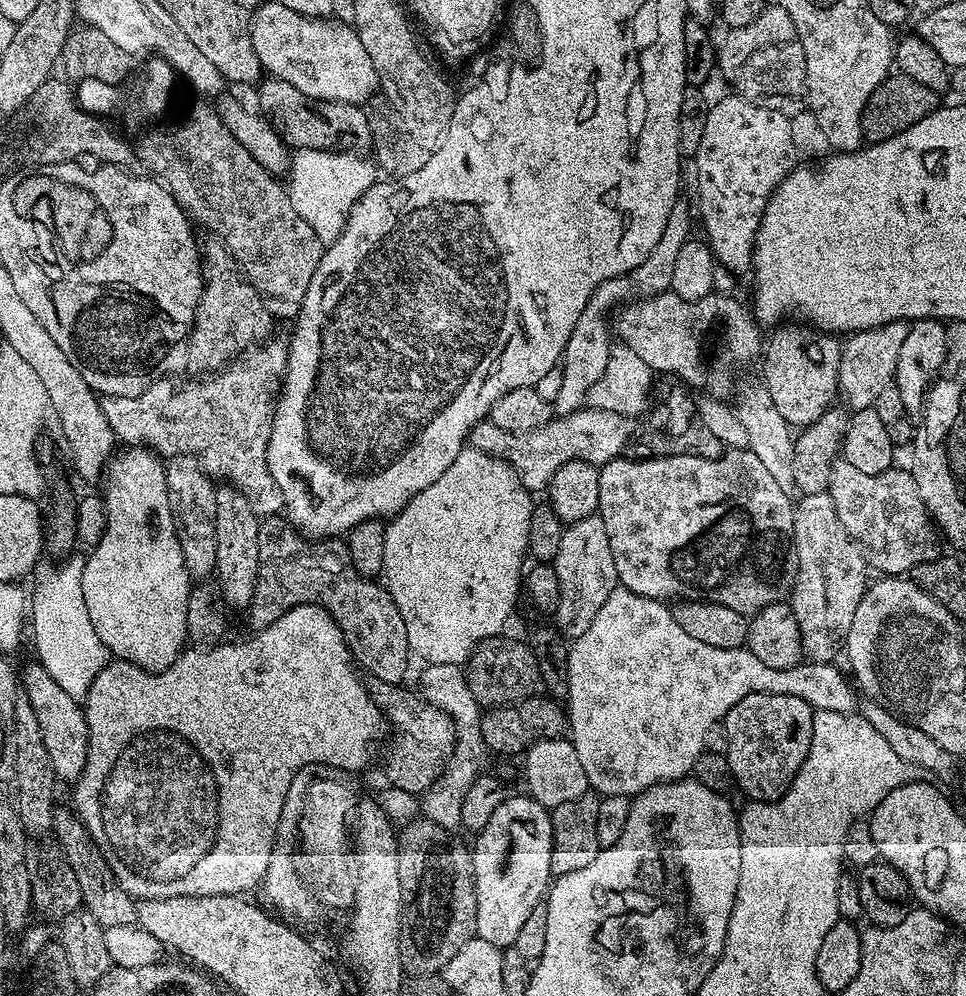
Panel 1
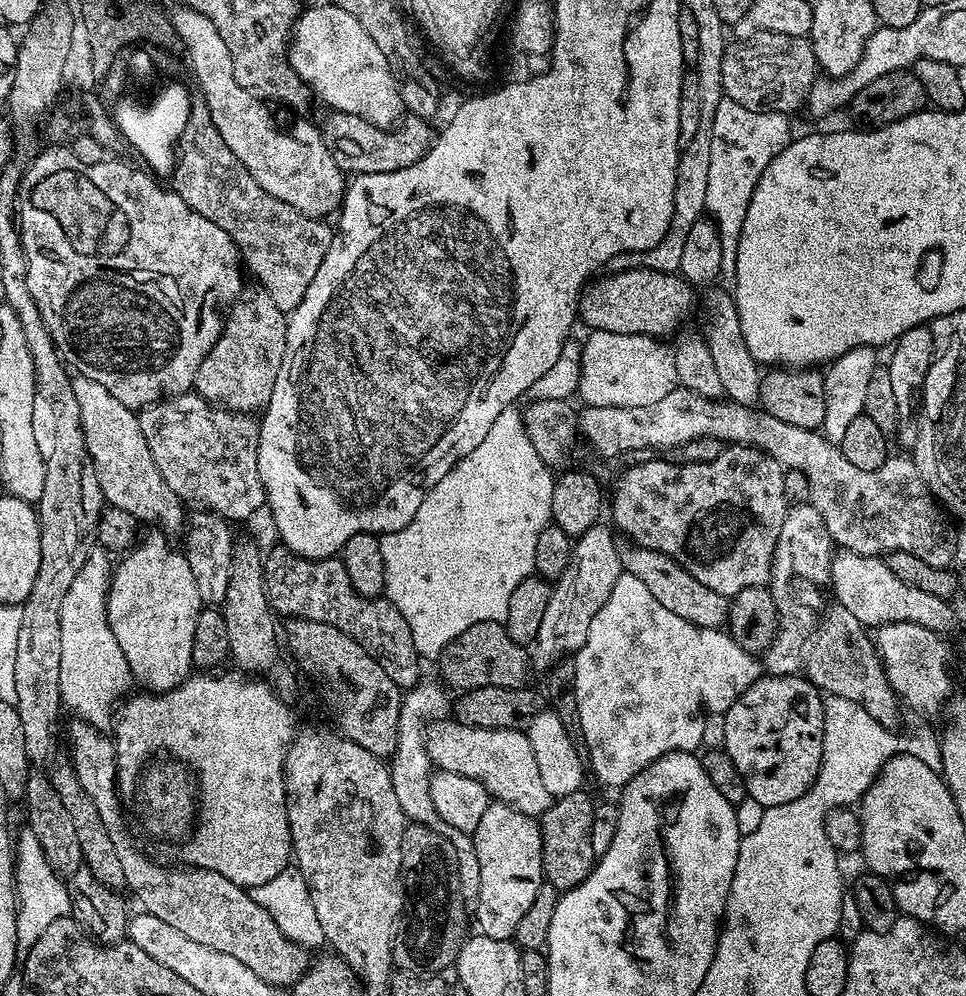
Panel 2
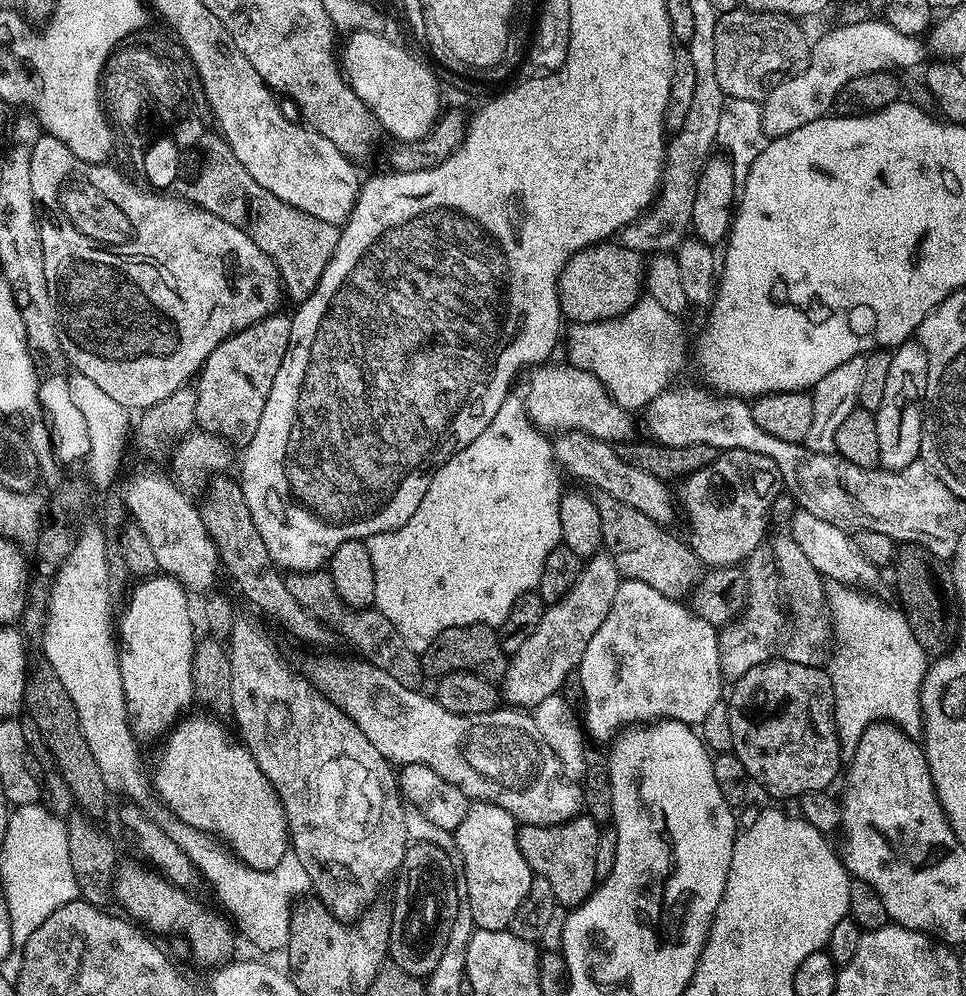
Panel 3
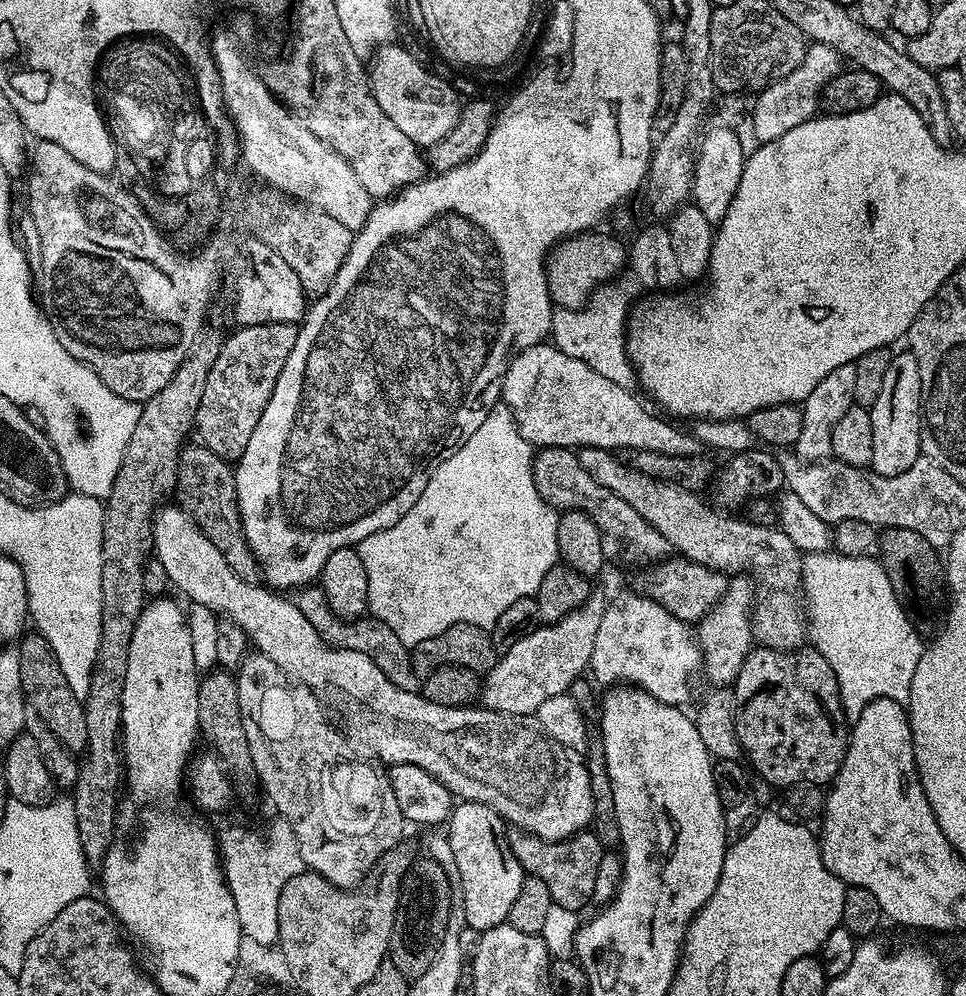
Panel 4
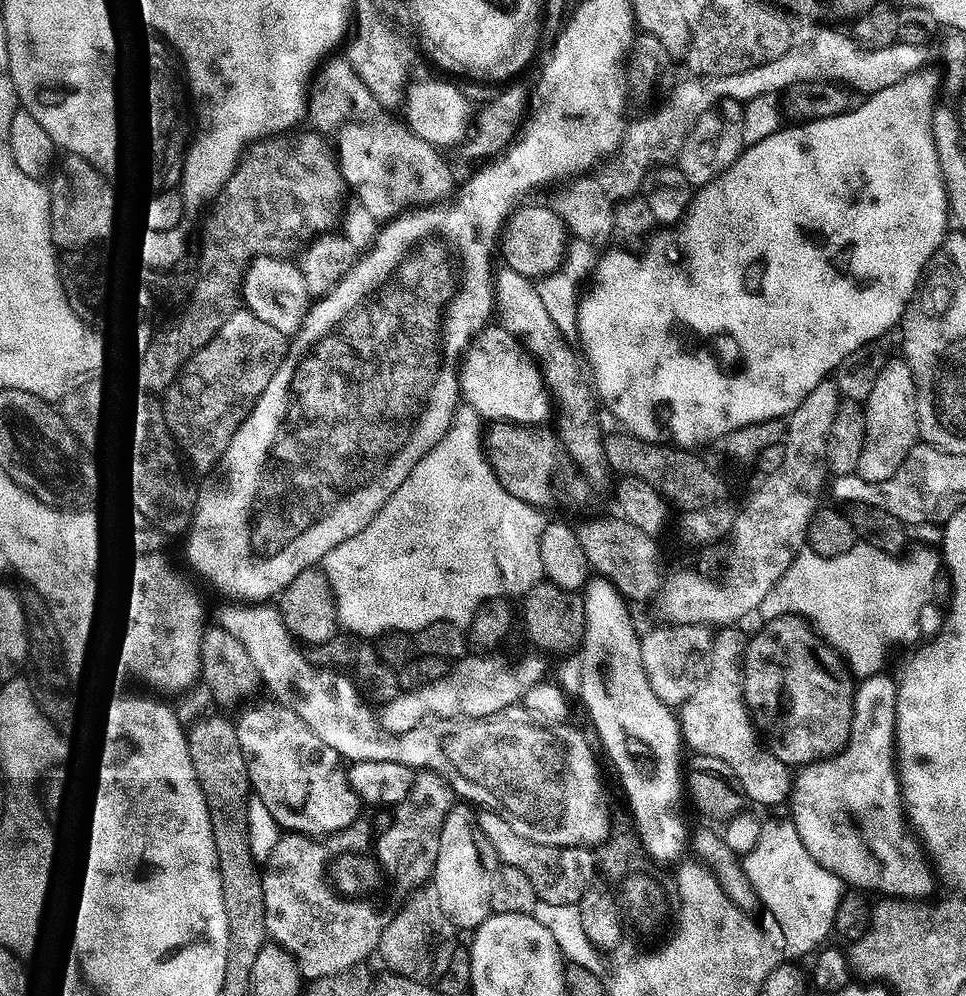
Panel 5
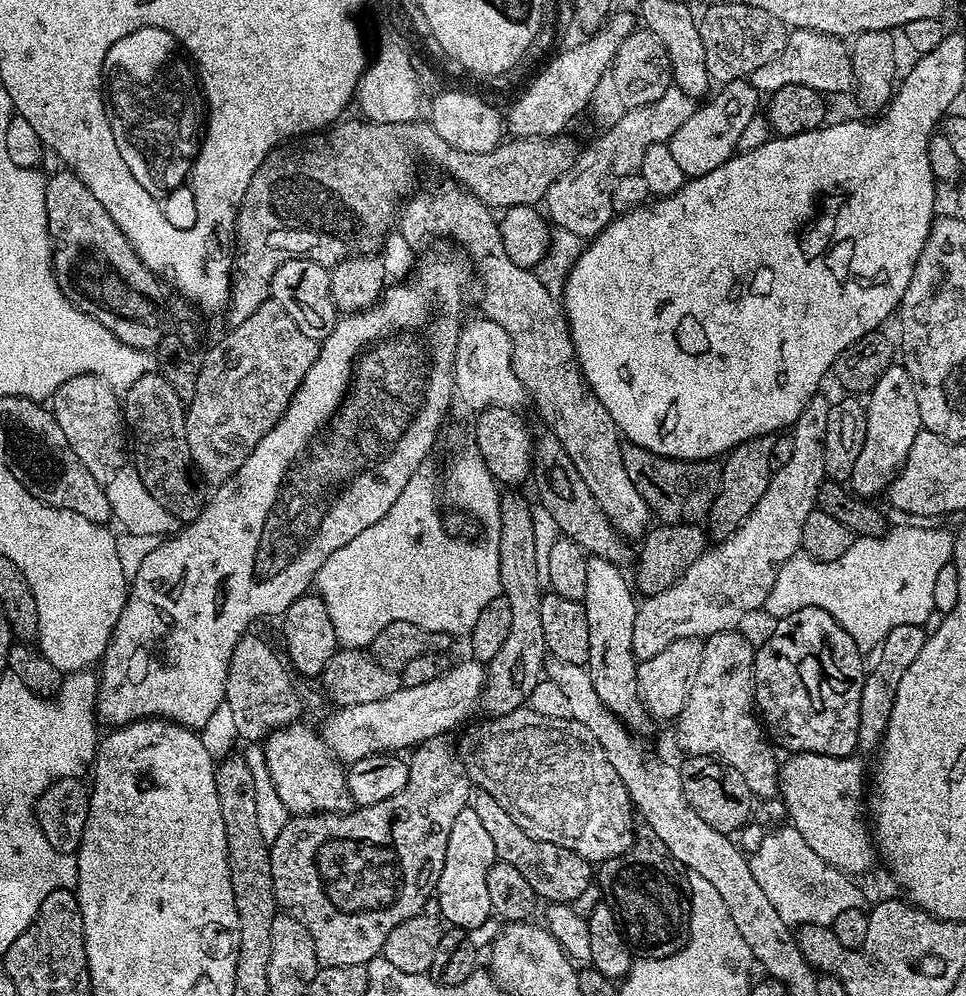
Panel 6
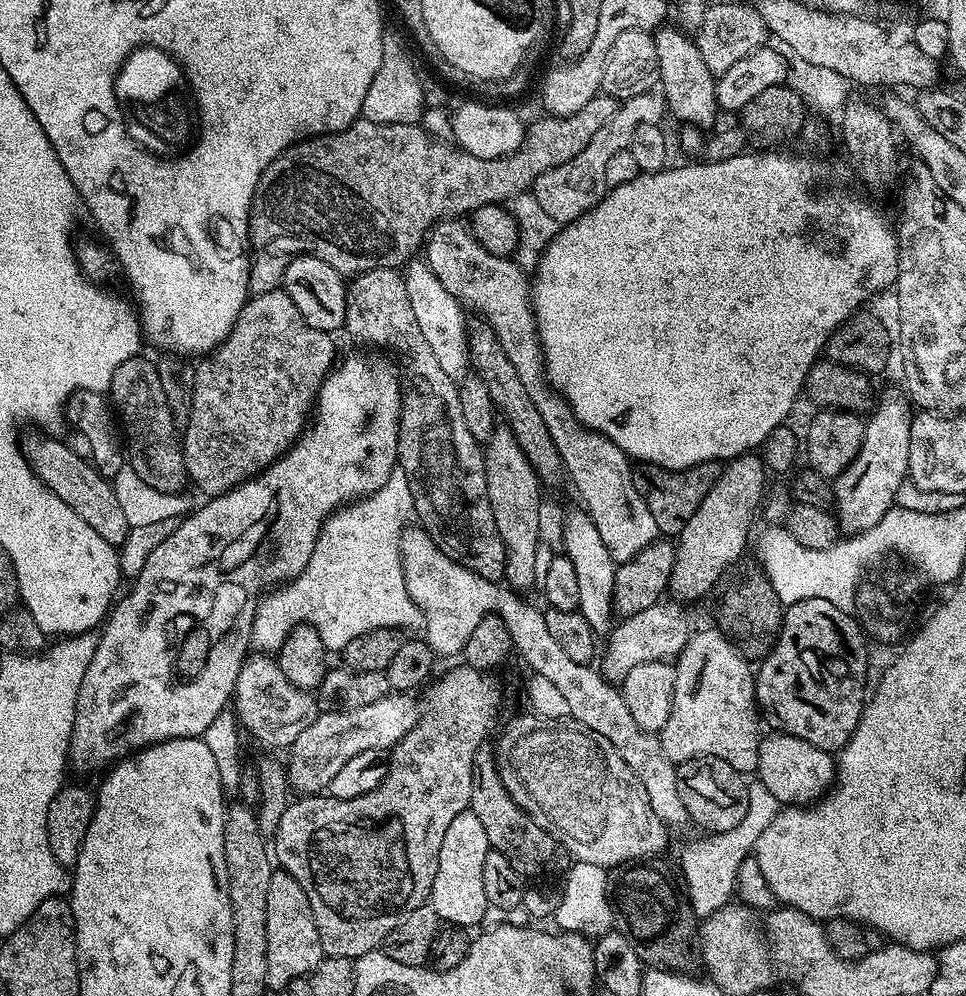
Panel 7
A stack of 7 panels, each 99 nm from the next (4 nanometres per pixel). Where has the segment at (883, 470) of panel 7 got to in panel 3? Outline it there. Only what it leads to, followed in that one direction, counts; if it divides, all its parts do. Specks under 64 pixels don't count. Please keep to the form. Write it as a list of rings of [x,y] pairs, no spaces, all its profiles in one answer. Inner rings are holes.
[[[913,338],[892,352],[890,370],[886,373],[886,391],[882,394],[882,406],[874,413],[878,426],[879,467],[893,472],[920,460],[924,408],[922,401],[928,377],[928,355],[920,341]]]

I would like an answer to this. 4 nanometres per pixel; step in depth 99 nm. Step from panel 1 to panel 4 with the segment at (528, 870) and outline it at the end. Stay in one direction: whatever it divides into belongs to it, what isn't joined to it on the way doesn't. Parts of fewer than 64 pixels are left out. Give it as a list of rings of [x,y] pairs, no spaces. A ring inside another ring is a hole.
[[[465,800],[453,807],[446,821],[446,835],[450,850],[454,850],[454,866],[458,866],[459,899],[466,910],[465,925],[482,933],[505,923],[514,898],[522,890],[526,873],[508,845],[504,817],[482,802]]]

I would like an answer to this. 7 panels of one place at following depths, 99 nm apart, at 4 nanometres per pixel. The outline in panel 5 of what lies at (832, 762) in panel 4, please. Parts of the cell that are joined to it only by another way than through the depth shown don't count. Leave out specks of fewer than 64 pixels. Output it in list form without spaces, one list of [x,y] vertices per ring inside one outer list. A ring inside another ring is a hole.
[[[779,616],[773,620],[763,621],[753,636],[745,643],[742,653],[742,675],[744,678],[744,705],[748,707],[748,714],[752,717],[752,723],[769,752],[774,754],[783,764],[789,766],[803,766],[814,764],[817,760],[831,760],[845,748],[850,738],[852,729],[852,693],[854,691],[854,677],[848,671],[847,664],[841,660],[839,654],[830,647],[826,641],[816,635],[816,629],[802,619],[801,616]]]

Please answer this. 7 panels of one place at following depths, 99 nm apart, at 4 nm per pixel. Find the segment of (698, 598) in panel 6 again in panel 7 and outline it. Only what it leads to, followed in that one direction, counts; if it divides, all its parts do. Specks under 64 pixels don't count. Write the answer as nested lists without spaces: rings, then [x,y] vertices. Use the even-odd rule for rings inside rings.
[[[656,603],[648,610],[621,619],[607,635],[608,649],[605,652],[603,649],[602,652],[602,660],[604,656],[602,675],[609,684],[619,685],[626,678],[626,674],[630,674],[634,666],[642,666],[642,662],[668,660],[680,655],[690,637],[688,616],[680,609],[683,607],[679,603],[666,603]]]

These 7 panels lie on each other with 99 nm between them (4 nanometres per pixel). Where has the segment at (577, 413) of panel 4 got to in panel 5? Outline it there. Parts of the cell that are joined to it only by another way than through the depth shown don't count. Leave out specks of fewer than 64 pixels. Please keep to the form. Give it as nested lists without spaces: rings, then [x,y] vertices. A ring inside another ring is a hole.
[[[499,327],[491,328],[481,331],[462,357],[459,374],[463,399],[489,422],[547,425],[554,400],[537,357],[511,332]]]

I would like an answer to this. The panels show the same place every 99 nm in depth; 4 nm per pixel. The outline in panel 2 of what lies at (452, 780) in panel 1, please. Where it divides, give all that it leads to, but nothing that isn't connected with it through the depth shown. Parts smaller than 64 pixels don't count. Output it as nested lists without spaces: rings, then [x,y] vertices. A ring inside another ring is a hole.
[[[421,682],[415,688],[409,688],[403,693],[400,705],[400,738],[398,747],[390,760],[392,785],[394,786],[394,794],[398,798],[398,806],[402,806],[405,817],[411,823],[430,826],[430,830],[434,830],[434,834],[442,834],[442,838],[446,838],[446,842],[450,842],[450,846],[454,846],[454,854],[458,862],[458,874],[460,875],[460,886],[470,886],[472,902],[475,902],[478,898],[478,886],[482,882],[482,874],[478,870],[475,839],[469,833],[450,826],[450,822],[446,822],[442,818],[442,814],[438,814],[434,810],[434,798],[430,798],[430,779],[422,778],[420,780],[420,756],[422,760],[420,735],[422,725],[425,722],[435,721],[437,718],[447,717],[450,712],[450,700],[448,704],[448,696],[443,692],[445,689],[439,683],[437,684]]]

